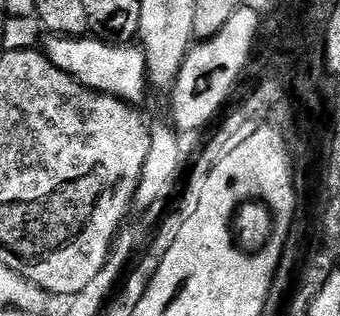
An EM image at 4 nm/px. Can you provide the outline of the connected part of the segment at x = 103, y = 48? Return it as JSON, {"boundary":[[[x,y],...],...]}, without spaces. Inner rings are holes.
{"boundary":[[[53,36],[48,40],[50,42],[44,43],[43,52],[55,68],[67,72],[89,90],[111,94],[130,104],[140,103],[147,87],[147,71],[145,55],[136,45],[111,46],[93,36]]]}

